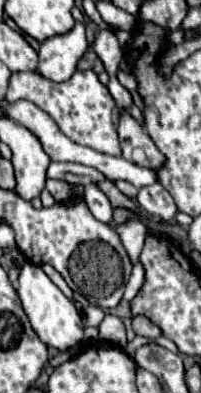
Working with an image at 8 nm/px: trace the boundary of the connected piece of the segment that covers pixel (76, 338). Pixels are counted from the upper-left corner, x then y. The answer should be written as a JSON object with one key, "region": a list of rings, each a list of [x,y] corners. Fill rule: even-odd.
{"region":[[[25,262],[19,270],[19,290],[17,290],[23,310],[33,326],[33,330],[39,334],[39,338],[57,350],[67,350],[83,340],[83,322],[79,318],[77,308],[67,300],[67,296],[49,280],[49,276],[41,270],[41,266],[35,266],[31,262]]]}

